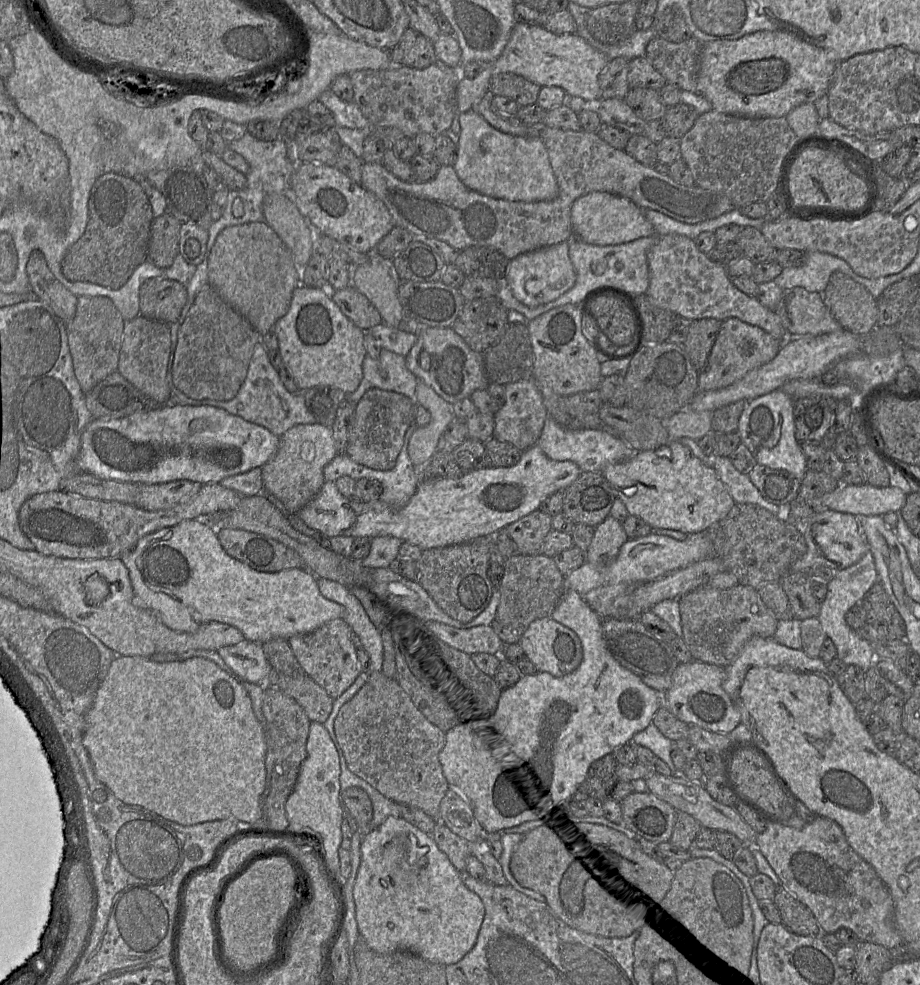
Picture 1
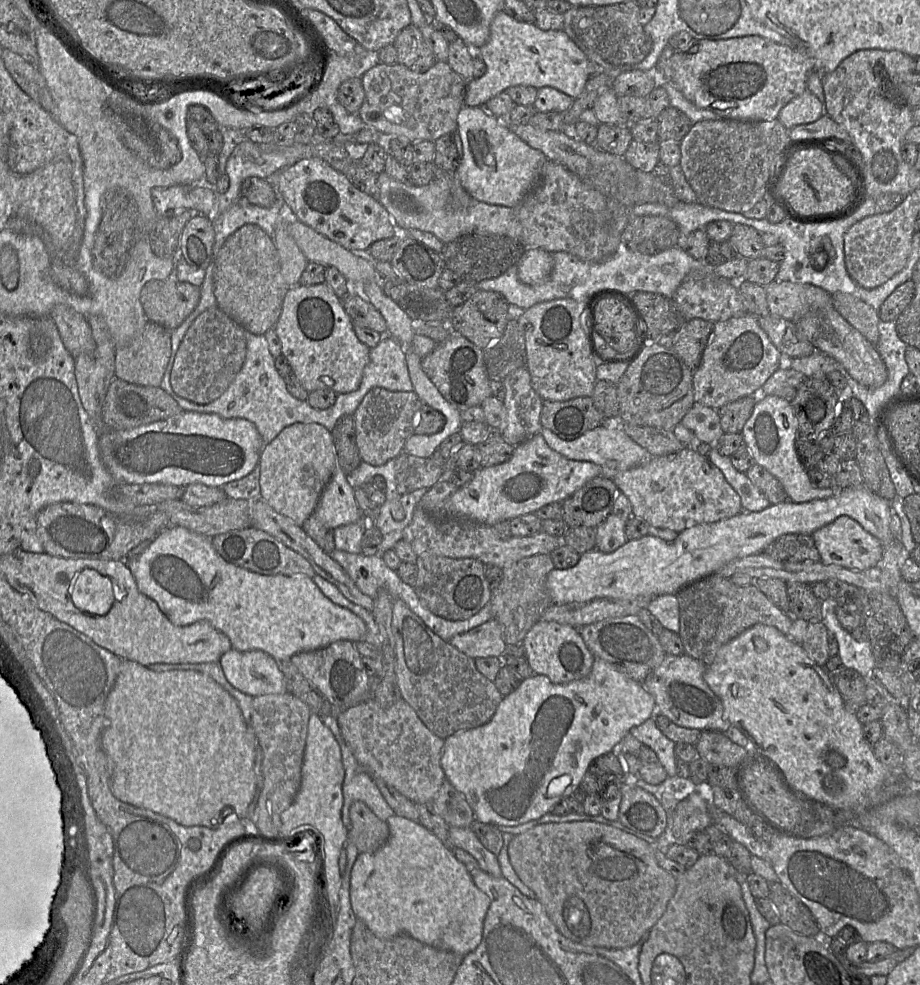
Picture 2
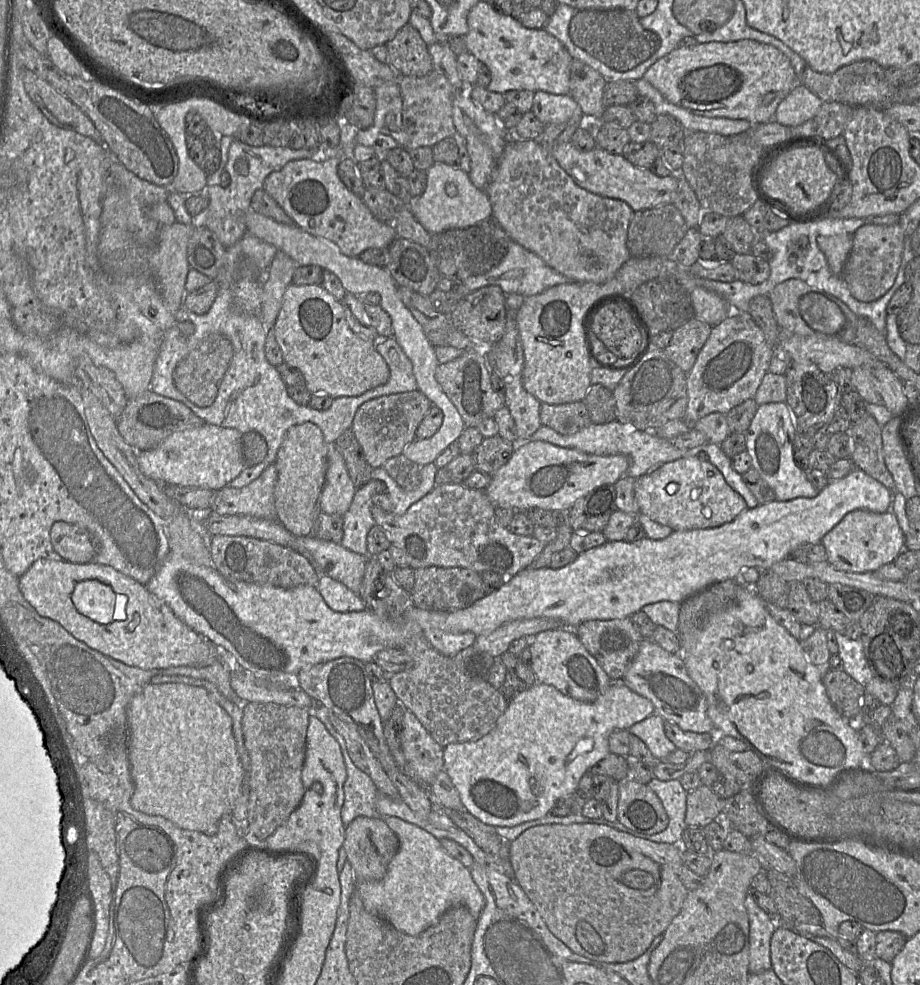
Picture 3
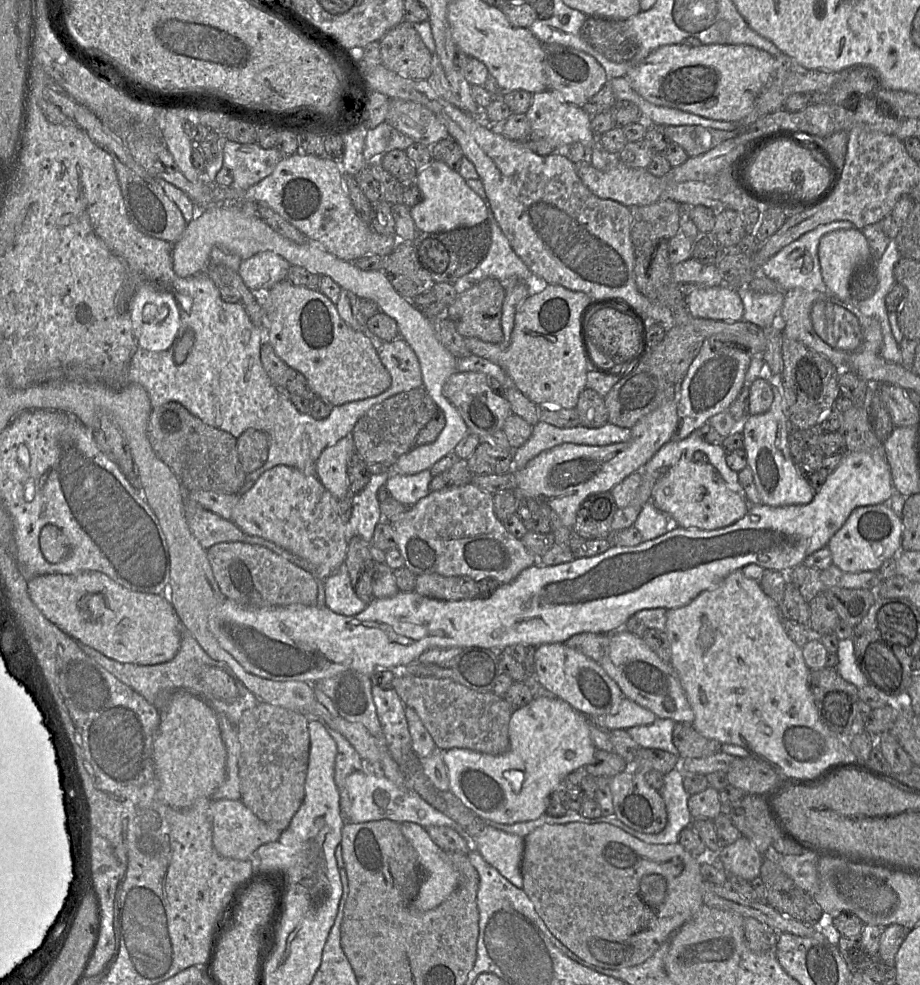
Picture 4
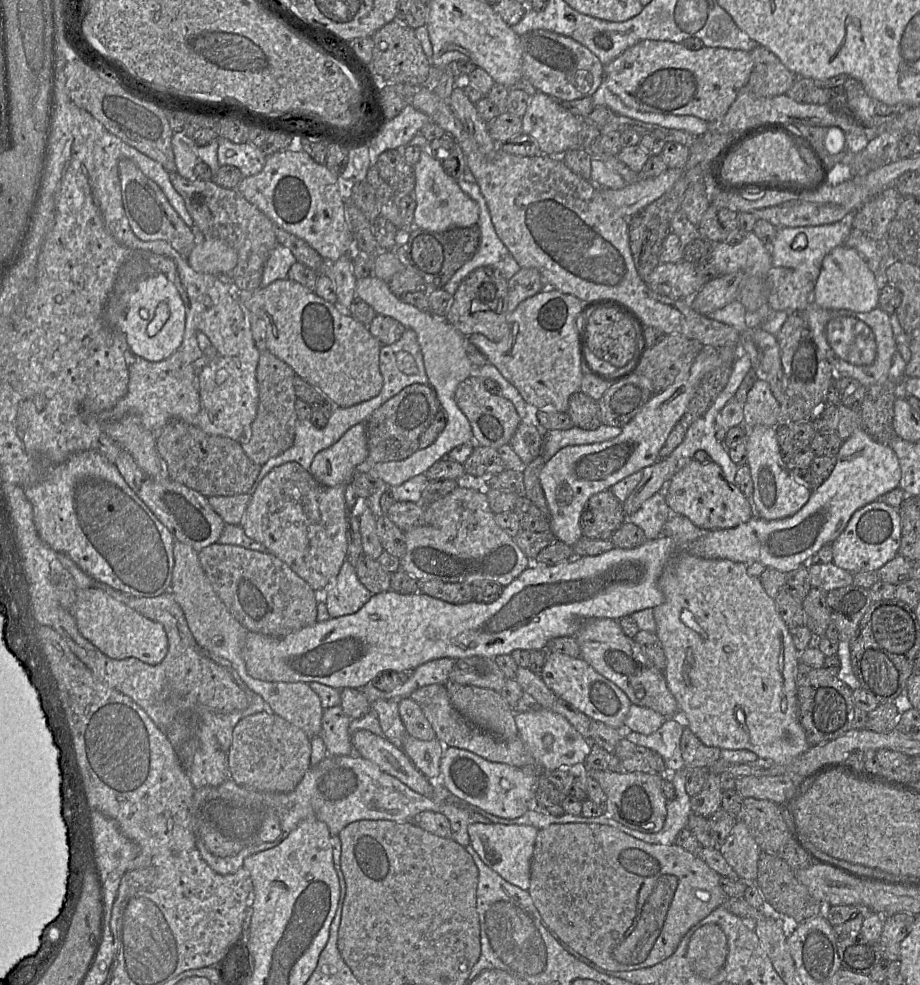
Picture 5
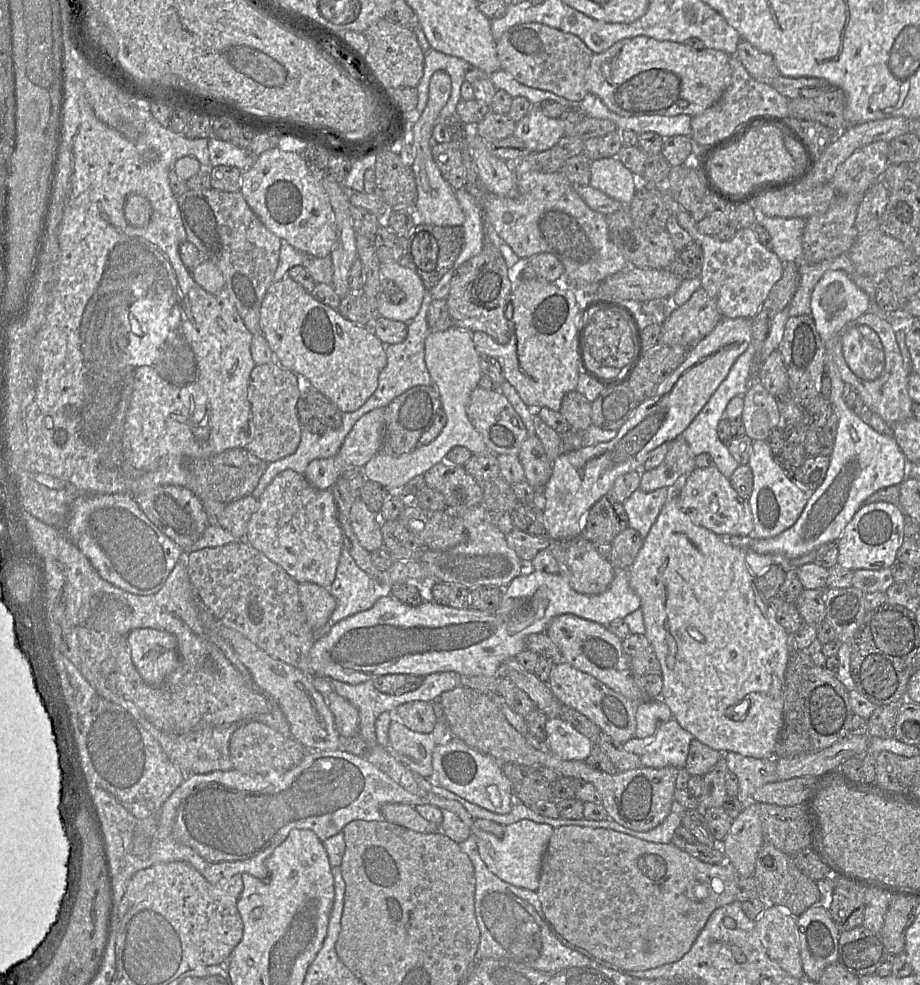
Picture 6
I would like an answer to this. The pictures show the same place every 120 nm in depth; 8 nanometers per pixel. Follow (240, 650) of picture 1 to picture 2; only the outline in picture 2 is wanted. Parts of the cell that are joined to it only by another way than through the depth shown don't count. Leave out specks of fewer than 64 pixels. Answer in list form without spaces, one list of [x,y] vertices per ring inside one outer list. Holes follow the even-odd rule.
[[[230,649],[219,661],[229,683],[252,697],[288,692],[279,662],[261,650]]]

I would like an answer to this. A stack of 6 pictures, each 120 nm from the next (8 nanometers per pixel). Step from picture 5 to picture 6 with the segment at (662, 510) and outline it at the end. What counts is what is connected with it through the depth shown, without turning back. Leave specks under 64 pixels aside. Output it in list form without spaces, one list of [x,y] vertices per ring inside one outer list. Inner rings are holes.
[[[663,487],[652,492],[644,492],[638,488],[634,491],[622,503],[628,516],[628,526],[645,538],[673,489],[676,488]]]

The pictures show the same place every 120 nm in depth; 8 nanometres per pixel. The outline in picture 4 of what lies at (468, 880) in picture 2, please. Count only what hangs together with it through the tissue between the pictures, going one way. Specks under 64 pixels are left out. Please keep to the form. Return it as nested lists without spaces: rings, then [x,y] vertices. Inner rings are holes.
[[[402,822],[400,828],[417,853],[422,867],[422,883],[414,900],[414,906],[422,912],[432,910],[444,902],[457,888],[459,874],[452,865],[447,852],[438,847],[430,838],[426,828],[414,822]]]

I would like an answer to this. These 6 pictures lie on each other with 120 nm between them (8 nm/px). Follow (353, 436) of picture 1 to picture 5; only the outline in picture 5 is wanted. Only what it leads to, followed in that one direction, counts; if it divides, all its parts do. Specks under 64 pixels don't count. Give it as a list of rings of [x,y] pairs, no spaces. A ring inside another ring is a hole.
[[[413,384],[376,409],[366,420],[368,460],[372,464],[401,461],[419,448],[421,435],[440,410],[440,403],[430,385]]]

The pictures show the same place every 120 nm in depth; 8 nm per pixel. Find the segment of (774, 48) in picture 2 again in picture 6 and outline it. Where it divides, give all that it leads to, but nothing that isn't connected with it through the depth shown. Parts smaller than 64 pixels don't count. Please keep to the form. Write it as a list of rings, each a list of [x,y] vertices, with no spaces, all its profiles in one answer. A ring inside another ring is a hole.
[[[647,36],[622,39],[599,54],[593,54],[585,74],[588,92],[594,94],[613,112],[625,116],[679,114],[691,117],[715,104],[729,85],[730,56],[721,50],[694,50],[684,43],[657,40]]]

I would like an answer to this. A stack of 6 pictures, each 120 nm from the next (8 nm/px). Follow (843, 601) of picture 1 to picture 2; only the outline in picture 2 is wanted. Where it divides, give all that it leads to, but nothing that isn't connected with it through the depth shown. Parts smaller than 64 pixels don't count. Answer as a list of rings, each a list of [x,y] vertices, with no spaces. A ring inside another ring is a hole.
[[[830,597],[823,602],[822,623],[838,643],[838,656],[843,666],[866,677],[876,667],[871,645],[869,641],[856,640],[851,632],[842,627],[836,616],[837,606]]]

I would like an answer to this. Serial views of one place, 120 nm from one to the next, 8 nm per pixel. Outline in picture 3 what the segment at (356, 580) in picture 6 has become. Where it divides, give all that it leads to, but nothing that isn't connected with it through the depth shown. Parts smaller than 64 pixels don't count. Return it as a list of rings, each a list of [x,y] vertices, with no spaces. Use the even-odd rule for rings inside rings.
[[[319,575],[318,590],[327,605],[336,612],[346,613],[367,610],[364,601],[358,594],[329,576]]]

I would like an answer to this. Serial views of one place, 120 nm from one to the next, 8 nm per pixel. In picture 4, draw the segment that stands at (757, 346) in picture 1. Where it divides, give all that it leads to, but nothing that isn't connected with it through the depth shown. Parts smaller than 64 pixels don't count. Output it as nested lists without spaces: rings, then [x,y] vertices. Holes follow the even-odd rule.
[[[705,339],[679,385],[678,423],[671,441],[680,441],[707,423],[712,416],[728,411],[744,387],[752,356],[744,349],[713,339]]]

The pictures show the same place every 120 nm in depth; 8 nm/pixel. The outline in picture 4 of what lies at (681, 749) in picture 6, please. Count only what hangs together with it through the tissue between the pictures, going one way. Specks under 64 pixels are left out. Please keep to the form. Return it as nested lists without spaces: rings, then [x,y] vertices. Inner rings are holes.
[[[657,717],[650,725],[633,726],[626,731],[641,748],[661,749],[679,756],[672,739],[676,723],[669,718]]]

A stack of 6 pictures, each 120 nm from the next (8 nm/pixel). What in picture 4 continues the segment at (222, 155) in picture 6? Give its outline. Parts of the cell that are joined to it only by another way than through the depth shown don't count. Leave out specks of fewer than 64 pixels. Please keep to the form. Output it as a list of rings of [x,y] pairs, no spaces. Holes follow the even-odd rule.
[[[228,140],[223,149],[223,165],[233,173],[231,187],[247,190],[269,176],[284,155],[277,148],[264,149],[258,143],[241,144]]]

